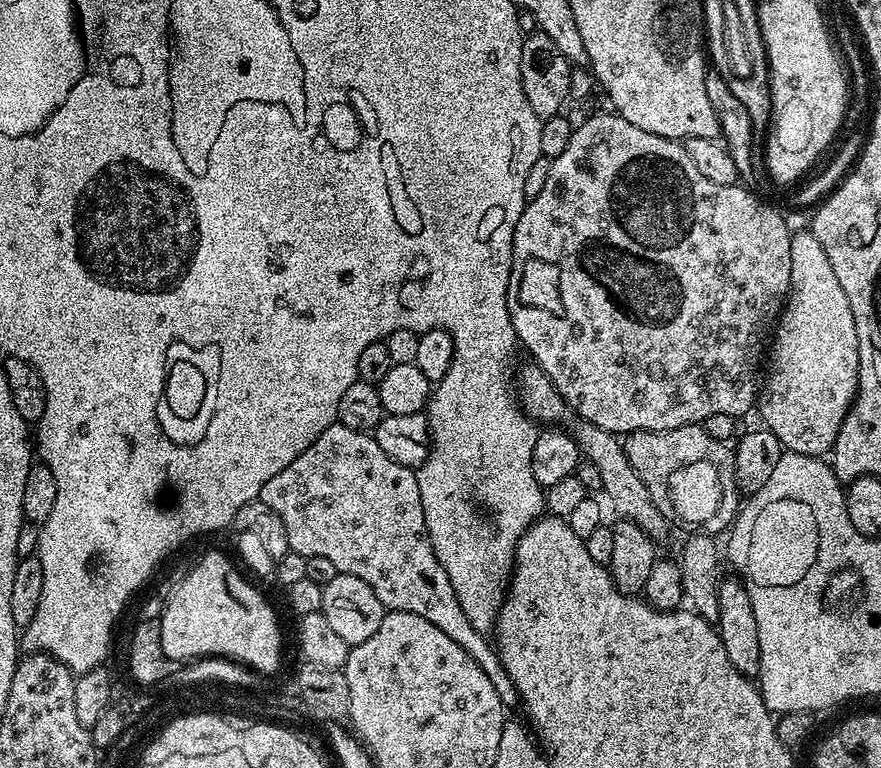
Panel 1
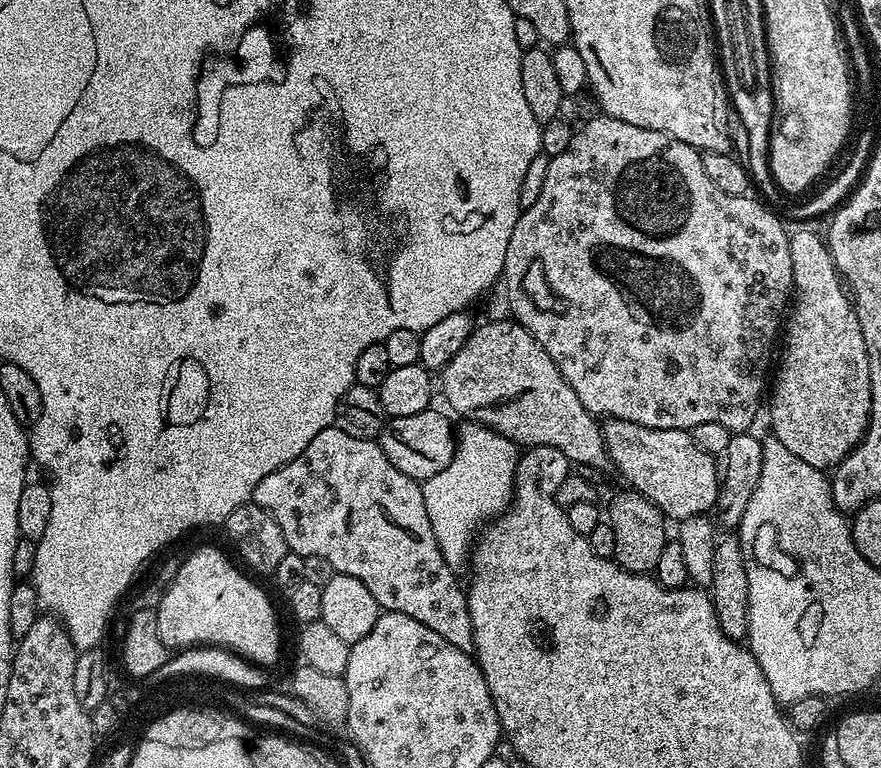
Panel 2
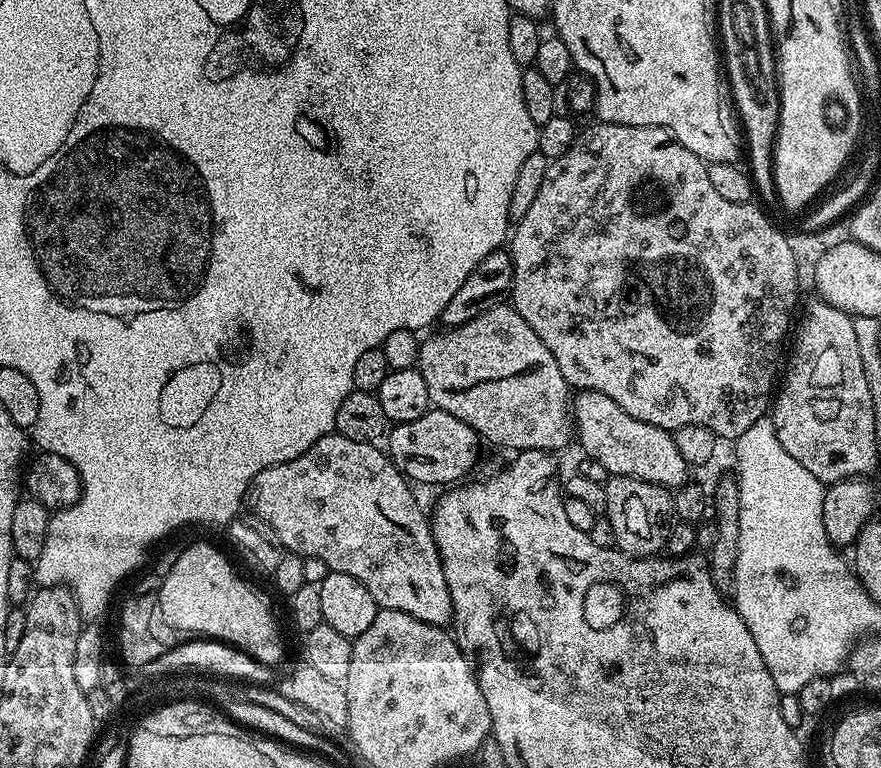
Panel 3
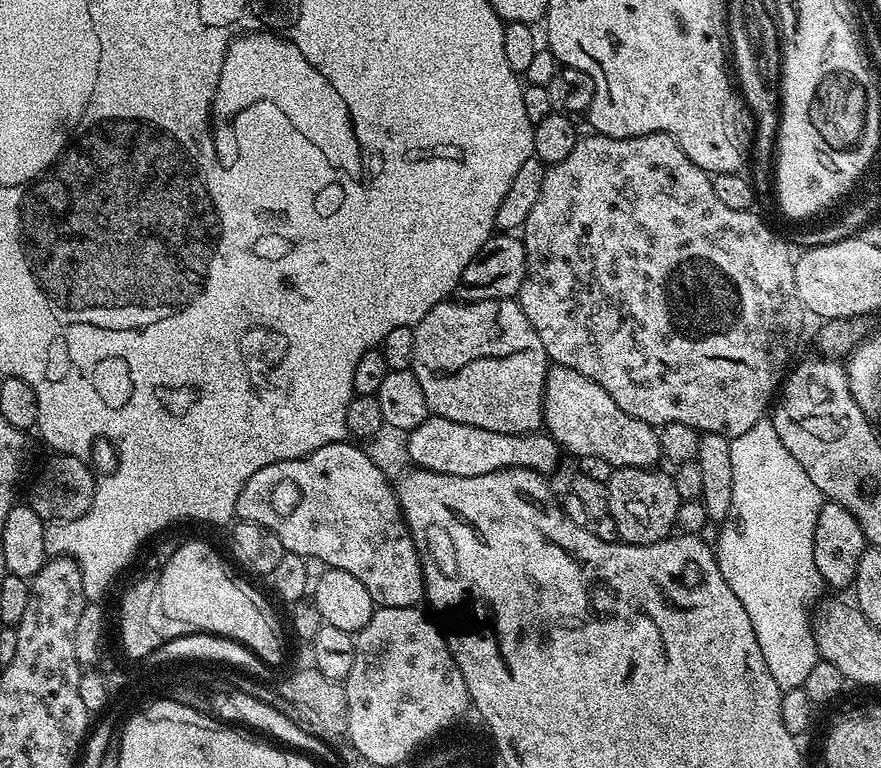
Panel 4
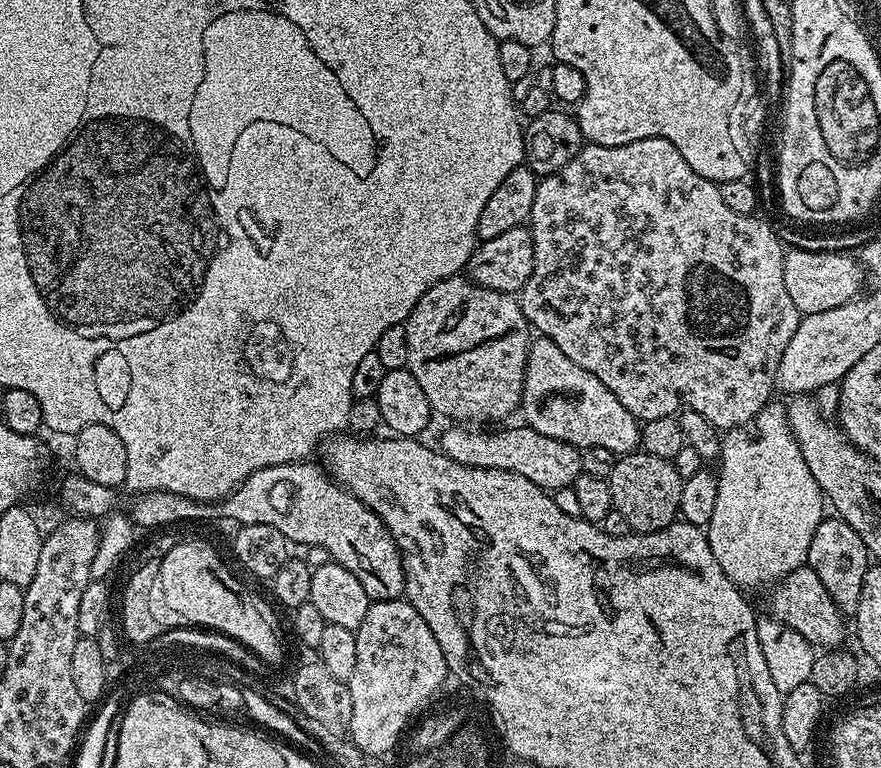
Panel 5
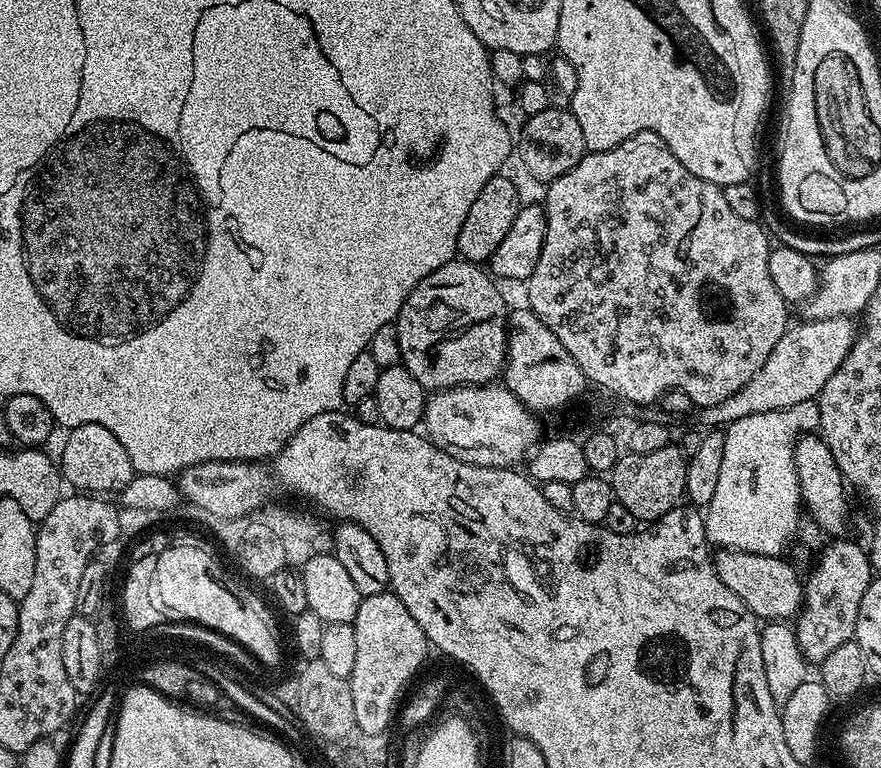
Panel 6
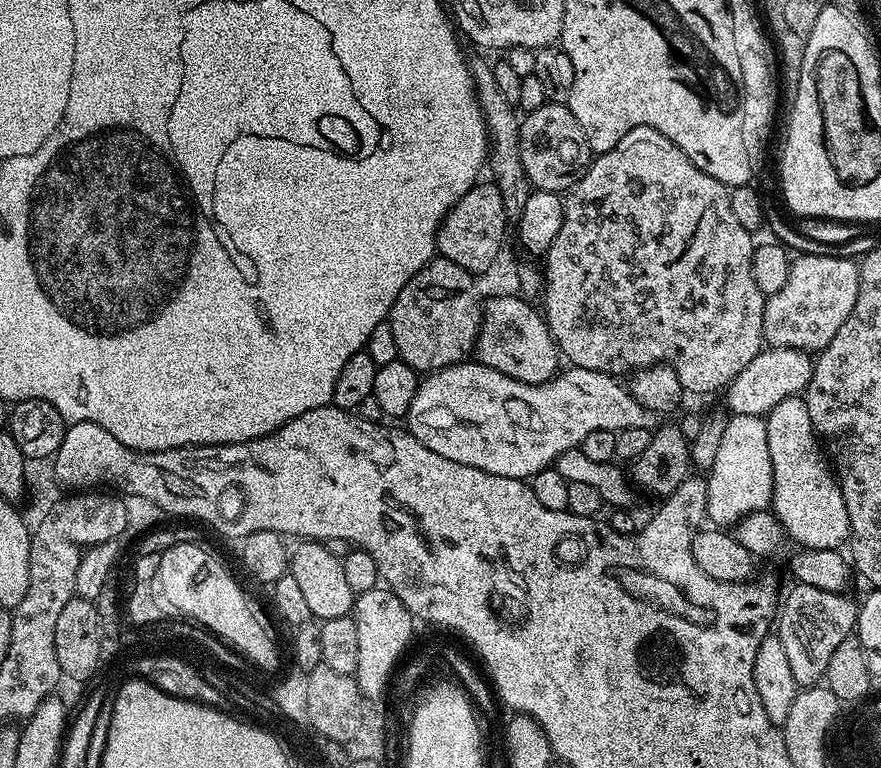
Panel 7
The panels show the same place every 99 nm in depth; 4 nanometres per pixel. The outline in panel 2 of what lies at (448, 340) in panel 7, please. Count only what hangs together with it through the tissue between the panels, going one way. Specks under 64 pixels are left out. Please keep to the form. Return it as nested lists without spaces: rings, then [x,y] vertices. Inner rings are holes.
[[[511,318],[492,320],[489,324],[473,327],[462,350],[450,358],[450,362],[438,373],[438,388],[444,391],[444,400],[469,421],[485,424],[499,434],[513,440],[518,446],[554,446],[566,454],[573,465],[585,464],[601,470],[609,467],[608,451],[604,445],[601,421],[582,406],[578,394],[570,390],[570,382],[562,378],[554,358],[542,350],[540,343],[521,324]]]

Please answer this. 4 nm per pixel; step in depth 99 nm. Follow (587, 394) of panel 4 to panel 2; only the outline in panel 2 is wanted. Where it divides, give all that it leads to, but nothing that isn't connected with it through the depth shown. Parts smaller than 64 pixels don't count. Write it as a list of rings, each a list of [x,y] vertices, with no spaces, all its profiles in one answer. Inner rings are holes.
[[[605,419],[604,445],[611,467],[617,468],[631,487],[659,508],[669,521],[713,511],[720,492],[721,473],[717,461],[706,450],[698,450],[691,431],[683,428],[647,428],[638,422]]]

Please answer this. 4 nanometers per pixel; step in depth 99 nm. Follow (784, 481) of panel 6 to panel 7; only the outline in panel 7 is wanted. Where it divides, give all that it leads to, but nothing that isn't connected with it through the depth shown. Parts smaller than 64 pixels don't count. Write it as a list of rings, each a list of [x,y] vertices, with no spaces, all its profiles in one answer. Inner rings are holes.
[[[750,414],[729,415],[726,431],[714,458],[714,466],[707,469],[708,515],[716,526],[735,526],[753,512],[765,511],[771,505],[774,490],[774,470],[771,469],[767,448],[765,417]]]

